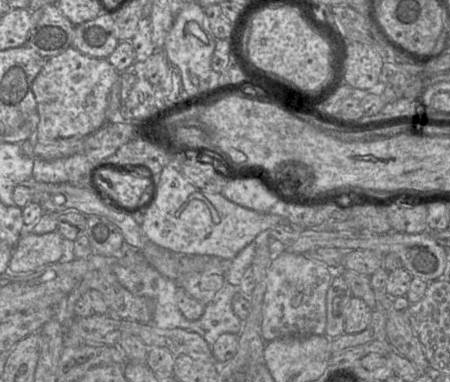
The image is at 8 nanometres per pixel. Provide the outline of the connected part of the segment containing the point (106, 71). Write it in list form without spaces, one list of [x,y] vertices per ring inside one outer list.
[[[72,46],[47,59],[32,86],[39,115],[34,140],[87,137],[102,128],[107,123],[109,95],[119,74],[107,59],[85,55]]]

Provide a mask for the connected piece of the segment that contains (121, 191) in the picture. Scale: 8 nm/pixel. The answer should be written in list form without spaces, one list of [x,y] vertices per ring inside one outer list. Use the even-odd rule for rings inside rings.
[[[126,168],[101,170],[96,181],[105,192],[126,206],[146,203],[151,198],[156,183],[153,177]]]

